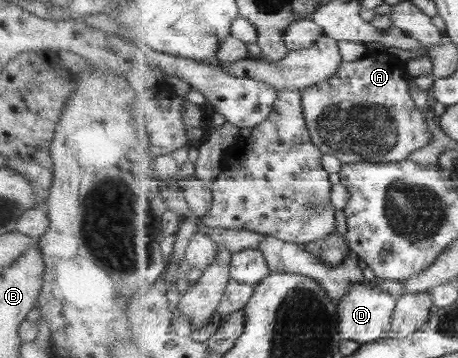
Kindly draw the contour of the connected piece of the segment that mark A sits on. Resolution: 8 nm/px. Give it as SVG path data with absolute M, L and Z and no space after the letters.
M372 52L357 62L344 62L339 72L330 79L308 87L303 91L307 124L313 142L324 154L335 154L345 163L401 163L416 150L428 146L431 141L426 108L418 107L410 94L410 76L406 63L387 52Z

